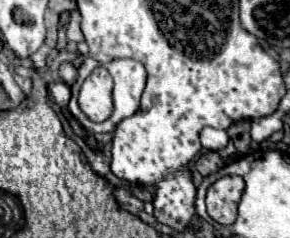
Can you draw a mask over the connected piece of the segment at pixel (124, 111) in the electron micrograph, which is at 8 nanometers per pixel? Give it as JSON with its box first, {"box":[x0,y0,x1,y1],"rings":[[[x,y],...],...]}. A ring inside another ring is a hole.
{"box":[69,57,147,133],"rings":[[[85,57],[85,61],[81,63],[81,67],[79,67],[79,79],[77,79],[77,83],[71,87],[71,101],[69,101],[69,111],[71,111],[71,115],[73,115],[85,129],[95,131],[95,133],[113,131],[115,125],[117,125],[121,119],[133,115],[133,113],[139,109],[139,99],[141,99],[141,93],[143,93],[143,89],[145,89],[145,81],[147,81],[145,65],[139,63],[139,61],[135,61],[135,59],[113,59],[113,61],[105,63],[105,69],[107,69],[107,71],[111,73],[111,77],[113,77],[113,113],[111,113],[111,117],[105,119],[103,123],[91,121],[91,119],[79,109],[79,105],[77,105],[79,89],[81,89],[81,85],[83,85],[83,81],[85,81],[85,79],[91,75],[91,71],[93,71],[93,59],[91,59],[91,57]]]}

